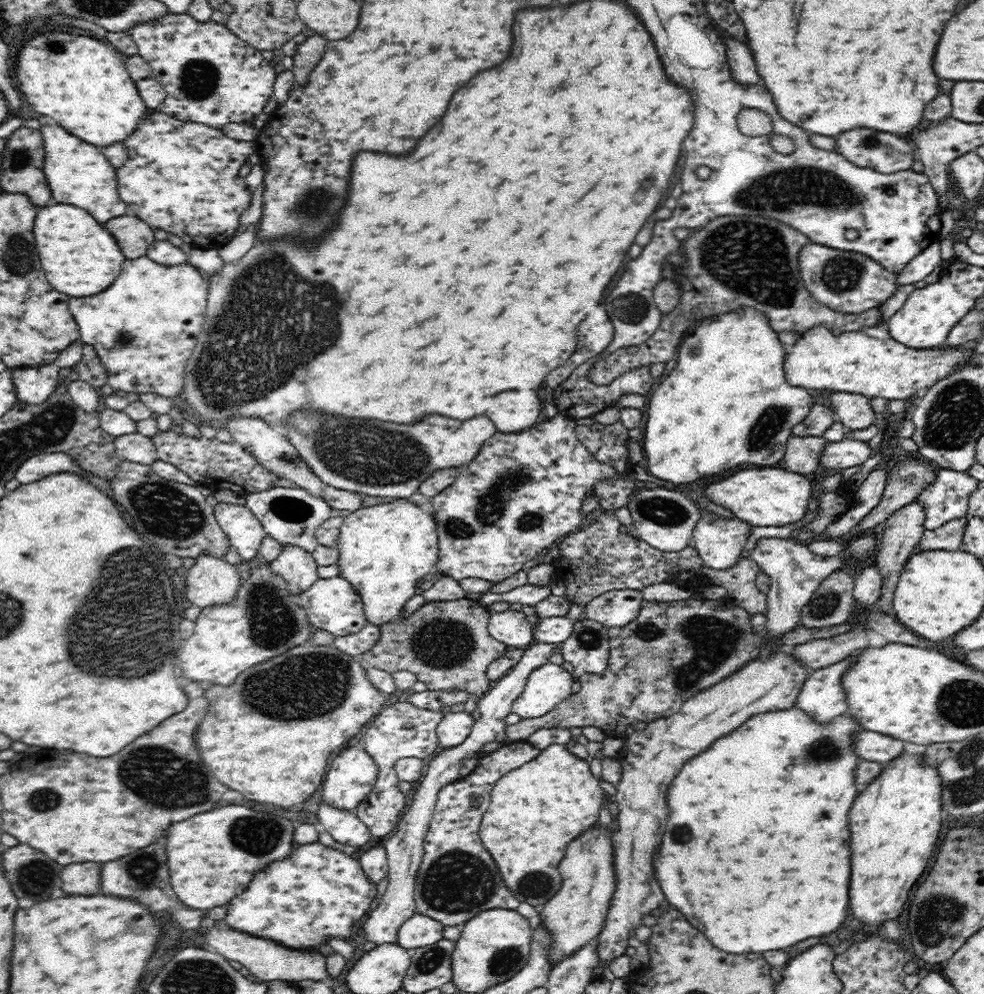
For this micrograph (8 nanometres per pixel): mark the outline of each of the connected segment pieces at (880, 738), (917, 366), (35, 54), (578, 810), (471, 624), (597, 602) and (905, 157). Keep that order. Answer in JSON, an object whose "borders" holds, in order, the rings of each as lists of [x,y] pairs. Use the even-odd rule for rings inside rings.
{"borders":[[[[863,730],[855,736],[853,749],[864,760],[886,764],[904,754],[904,741]]],[[[884,324],[857,331],[846,331],[834,336],[823,325],[814,326],[800,334],[794,342],[792,352],[784,356],[783,369],[786,380],[795,387],[816,390],[831,390],[859,394],[868,398],[889,400],[908,400],[916,392],[925,391],[940,378],[956,372],[960,364],[968,360],[968,349],[915,349],[897,343],[889,334]]],[[[40,32],[32,36],[16,58],[16,80],[28,104],[54,118],[70,134],[94,146],[120,142],[144,120],[144,102],[130,80],[122,56],[103,39],[68,32]]],[[[551,744],[540,756],[501,776],[491,791],[491,803],[480,823],[479,835],[498,865],[502,880],[519,902],[542,906],[560,890],[562,877],[559,862],[572,840],[598,824],[605,791],[594,778],[588,761],[572,755],[567,746]]],[[[469,596],[460,600],[426,602],[418,610],[408,614],[403,621],[382,625],[376,644],[359,659],[365,666],[390,674],[408,670],[416,675],[418,681],[425,682],[428,690],[457,688],[481,697],[493,684],[487,675],[490,663],[502,658],[508,650],[506,645],[490,636],[487,627],[490,615],[477,599],[471,599]]],[[[613,590],[590,600],[583,616],[602,625],[622,627],[639,615],[643,594],[640,590]]],[[[858,128],[843,132],[837,136],[837,152],[860,168],[870,168],[875,172],[894,173],[913,170],[916,158],[915,147],[905,139],[898,138],[889,132],[874,131],[868,128]]]]}

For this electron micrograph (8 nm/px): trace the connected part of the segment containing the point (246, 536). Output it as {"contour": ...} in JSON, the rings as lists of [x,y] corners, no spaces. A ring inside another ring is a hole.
{"contour":[[[218,503],[214,507],[216,521],[238,551],[239,556],[247,562],[256,561],[266,531],[246,505]]]}

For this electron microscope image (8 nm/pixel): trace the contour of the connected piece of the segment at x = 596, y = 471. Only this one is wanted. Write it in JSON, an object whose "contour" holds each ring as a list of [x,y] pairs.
{"contour":[[[558,412],[553,418],[519,433],[498,432],[483,444],[475,460],[459,469],[460,474],[454,481],[454,484],[451,484],[430,500],[428,508],[431,509],[432,516],[435,519],[439,539],[436,571],[444,574],[444,576],[450,576],[458,582],[464,580],[464,578],[482,578],[492,583],[500,583],[519,572],[528,560],[532,558],[537,559],[537,554],[543,549],[548,550],[550,547],[558,544],[562,538],[583,528],[585,516],[582,513],[583,500],[592,492],[593,486],[600,478],[615,478],[620,476],[620,473],[616,472],[614,467],[600,463],[600,461],[596,460],[596,457],[592,456],[592,453],[576,437],[576,427],[576,420],[566,418]]]}

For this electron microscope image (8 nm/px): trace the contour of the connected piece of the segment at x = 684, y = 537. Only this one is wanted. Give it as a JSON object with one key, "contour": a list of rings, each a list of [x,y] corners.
{"contour":[[[657,486],[653,490],[642,490],[627,504],[632,514],[638,538],[661,552],[682,552],[691,546],[694,528],[701,520],[700,509],[695,502],[679,493]]]}

